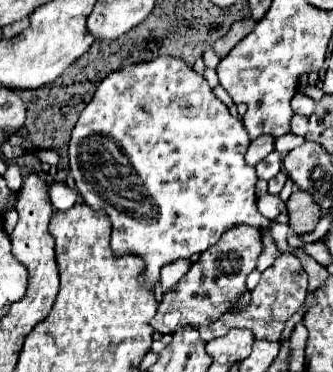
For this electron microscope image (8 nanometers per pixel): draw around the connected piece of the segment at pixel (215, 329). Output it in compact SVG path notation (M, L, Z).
M281 253L277 261L261 273L259 285L251 291L251 301L241 307L239 311L225 313L219 321L215 321L209 327L199 329L203 341L211 341L215 337L227 335L229 329L239 327L239 329L249 329L255 339L265 339L265 341L279 341L281 331L285 321L303 305L307 295L307 273L301 267L301 261L293 253Z

